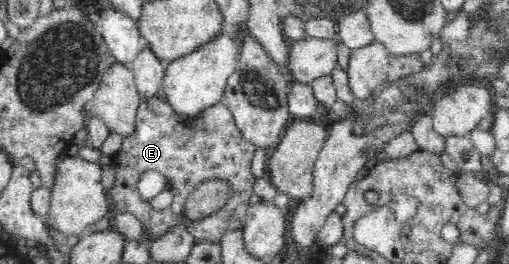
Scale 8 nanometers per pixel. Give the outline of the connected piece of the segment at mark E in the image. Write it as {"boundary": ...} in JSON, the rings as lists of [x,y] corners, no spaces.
{"boundary":[[[159,93],[150,99],[142,99],[141,104],[138,104],[134,134],[123,138],[122,149],[112,158],[116,182],[108,191],[108,196],[118,212],[124,210],[133,213],[134,218],[141,224],[144,237],[150,237],[149,241],[152,241],[181,221],[179,214],[183,209],[182,204],[194,186],[202,184],[206,178],[228,180],[232,184],[232,196],[228,200],[228,205],[218,210],[217,214],[190,222],[187,227],[195,243],[219,242],[224,232],[241,230],[244,226],[249,207],[248,200],[256,180],[251,170],[255,149],[253,143],[241,136],[234,118],[221,101],[204,107],[198,116],[182,116],[167,103],[166,96]]]}

